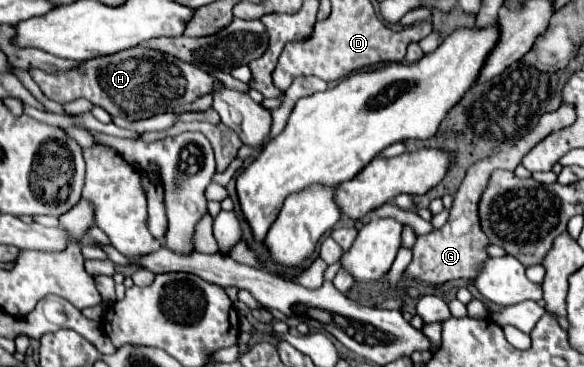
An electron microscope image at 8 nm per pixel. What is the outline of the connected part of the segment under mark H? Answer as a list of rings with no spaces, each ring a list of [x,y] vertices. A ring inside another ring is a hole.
[[[124,49],[114,55],[98,57],[86,61],[82,67],[70,73],[44,73],[30,69],[32,79],[38,83],[42,93],[58,103],[68,103],[78,97],[86,97],[94,105],[106,109],[112,117],[124,117],[128,121],[148,119],[160,113],[174,111],[186,103],[196,101],[196,97],[210,91],[214,77],[198,67],[184,63],[172,55],[164,55],[152,49]]]

